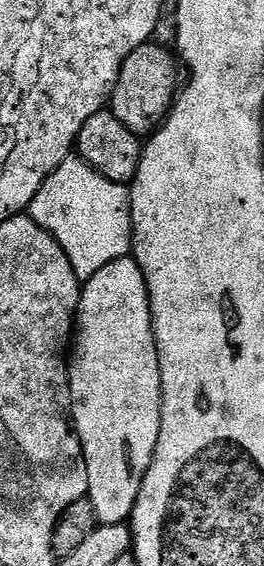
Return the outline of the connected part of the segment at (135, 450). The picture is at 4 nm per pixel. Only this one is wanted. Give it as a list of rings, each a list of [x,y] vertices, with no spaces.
[[[133,256],[120,260],[112,260],[105,268],[100,268],[96,276],[89,278],[82,287],[82,299],[78,305],[78,316],[72,335],[72,349],[68,354],[70,367],[70,413],[74,423],[74,430],[82,445],[84,464],[88,468],[88,497],[92,508],[96,508],[96,516],[103,526],[120,524],[129,519],[134,511],[136,500],[140,496],[140,484],[144,484],[144,476],[152,464],[152,456],[156,452],[156,440],[160,440],[160,420],[162,419],[162,377],[160,376],[160,360],[154,339],[154,322],[150,318],[150,297],[144,280],[144,272],[140,272],[138,262]]]

